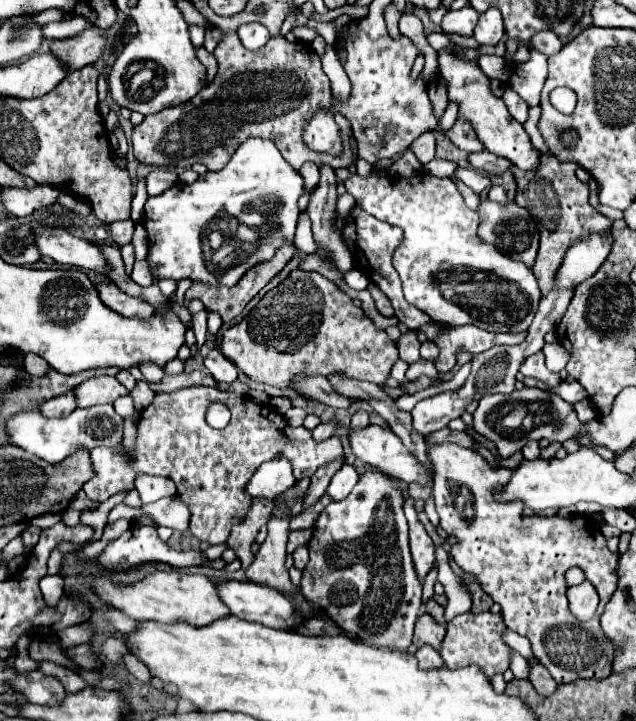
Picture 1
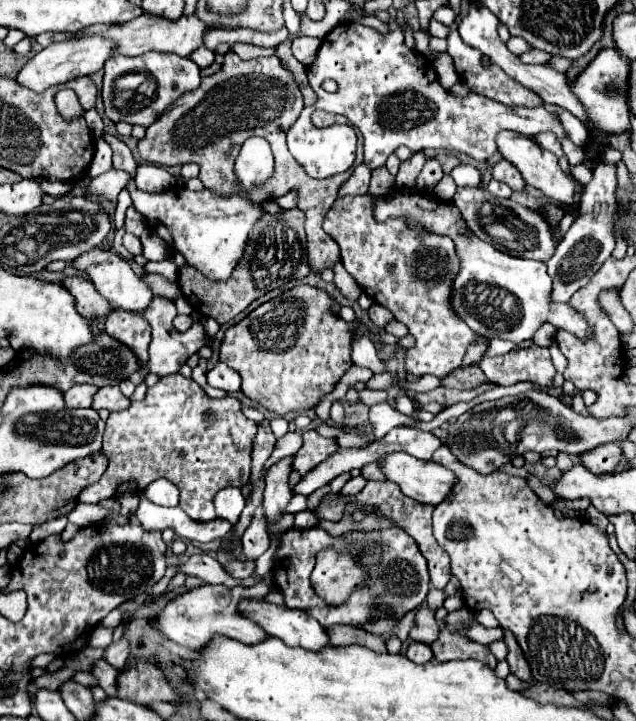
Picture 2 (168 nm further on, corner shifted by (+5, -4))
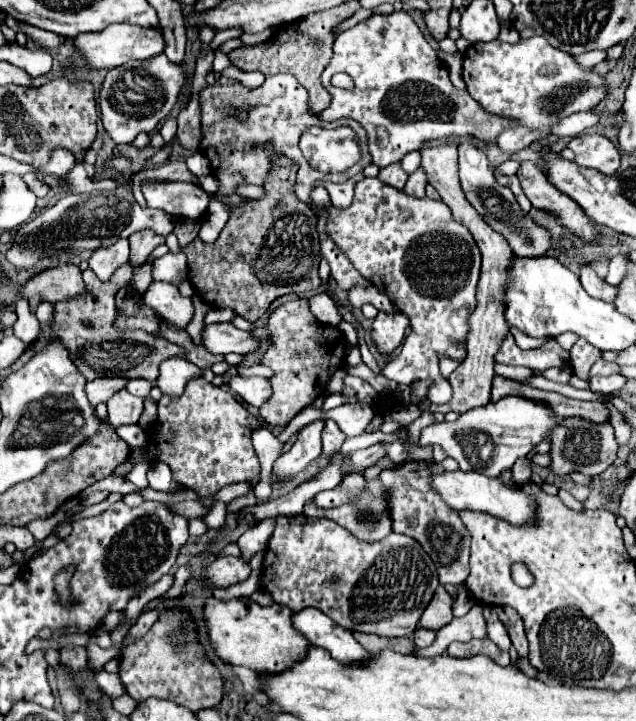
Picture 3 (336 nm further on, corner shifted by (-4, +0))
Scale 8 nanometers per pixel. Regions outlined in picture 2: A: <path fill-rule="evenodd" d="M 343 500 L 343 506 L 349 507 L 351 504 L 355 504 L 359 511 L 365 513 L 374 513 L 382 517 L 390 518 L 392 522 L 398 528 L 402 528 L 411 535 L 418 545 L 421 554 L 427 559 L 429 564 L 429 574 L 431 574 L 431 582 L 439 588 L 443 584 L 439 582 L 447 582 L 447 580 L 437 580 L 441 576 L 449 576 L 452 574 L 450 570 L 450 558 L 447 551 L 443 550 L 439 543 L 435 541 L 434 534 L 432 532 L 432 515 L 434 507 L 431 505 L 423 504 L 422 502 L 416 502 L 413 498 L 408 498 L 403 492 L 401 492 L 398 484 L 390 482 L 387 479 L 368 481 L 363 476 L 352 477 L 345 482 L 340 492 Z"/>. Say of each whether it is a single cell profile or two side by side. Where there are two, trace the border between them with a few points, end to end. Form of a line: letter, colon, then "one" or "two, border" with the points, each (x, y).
A: two, border (367, 480), (366, 484), (357, 493), (342, 498)

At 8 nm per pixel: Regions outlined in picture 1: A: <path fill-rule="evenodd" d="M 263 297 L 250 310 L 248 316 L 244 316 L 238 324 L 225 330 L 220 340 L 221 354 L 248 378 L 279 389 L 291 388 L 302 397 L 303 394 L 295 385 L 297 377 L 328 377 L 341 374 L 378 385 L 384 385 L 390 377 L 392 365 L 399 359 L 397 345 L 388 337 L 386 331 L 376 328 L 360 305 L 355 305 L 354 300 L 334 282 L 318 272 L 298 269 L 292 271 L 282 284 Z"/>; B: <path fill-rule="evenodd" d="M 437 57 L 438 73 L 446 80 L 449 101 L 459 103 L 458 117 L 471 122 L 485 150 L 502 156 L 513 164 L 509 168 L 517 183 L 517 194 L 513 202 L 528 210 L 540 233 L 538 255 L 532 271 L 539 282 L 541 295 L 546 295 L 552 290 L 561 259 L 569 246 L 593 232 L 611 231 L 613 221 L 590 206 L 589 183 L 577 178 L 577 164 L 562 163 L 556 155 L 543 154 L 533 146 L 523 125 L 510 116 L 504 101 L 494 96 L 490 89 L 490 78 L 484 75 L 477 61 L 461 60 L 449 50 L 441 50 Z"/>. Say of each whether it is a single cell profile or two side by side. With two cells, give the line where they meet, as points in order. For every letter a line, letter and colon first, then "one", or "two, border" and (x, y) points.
A: one
B: two, border (541, 153), (534, 169), (524, 170), (513, 165)

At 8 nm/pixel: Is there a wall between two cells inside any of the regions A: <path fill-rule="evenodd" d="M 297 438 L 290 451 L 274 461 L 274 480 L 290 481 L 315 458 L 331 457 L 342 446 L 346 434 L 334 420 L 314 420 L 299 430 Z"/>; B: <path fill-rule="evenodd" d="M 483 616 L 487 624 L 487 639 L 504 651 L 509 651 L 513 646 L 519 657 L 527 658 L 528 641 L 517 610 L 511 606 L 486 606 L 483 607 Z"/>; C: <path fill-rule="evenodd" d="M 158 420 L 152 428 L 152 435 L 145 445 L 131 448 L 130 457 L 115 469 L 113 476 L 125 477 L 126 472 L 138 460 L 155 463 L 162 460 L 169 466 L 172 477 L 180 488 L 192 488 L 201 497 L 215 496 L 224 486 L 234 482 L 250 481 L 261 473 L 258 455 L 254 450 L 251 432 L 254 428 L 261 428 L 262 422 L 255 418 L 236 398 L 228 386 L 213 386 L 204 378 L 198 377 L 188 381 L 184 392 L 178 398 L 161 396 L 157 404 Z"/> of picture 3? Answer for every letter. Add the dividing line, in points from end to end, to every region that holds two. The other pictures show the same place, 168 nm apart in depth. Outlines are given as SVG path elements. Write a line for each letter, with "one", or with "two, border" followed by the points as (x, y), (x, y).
A: two, border (325, 421), (320, 436), (322, 445), (321, 455)
B: two, border (496, 608), (497, 617), (504, 626), (512, 645)
C: one

